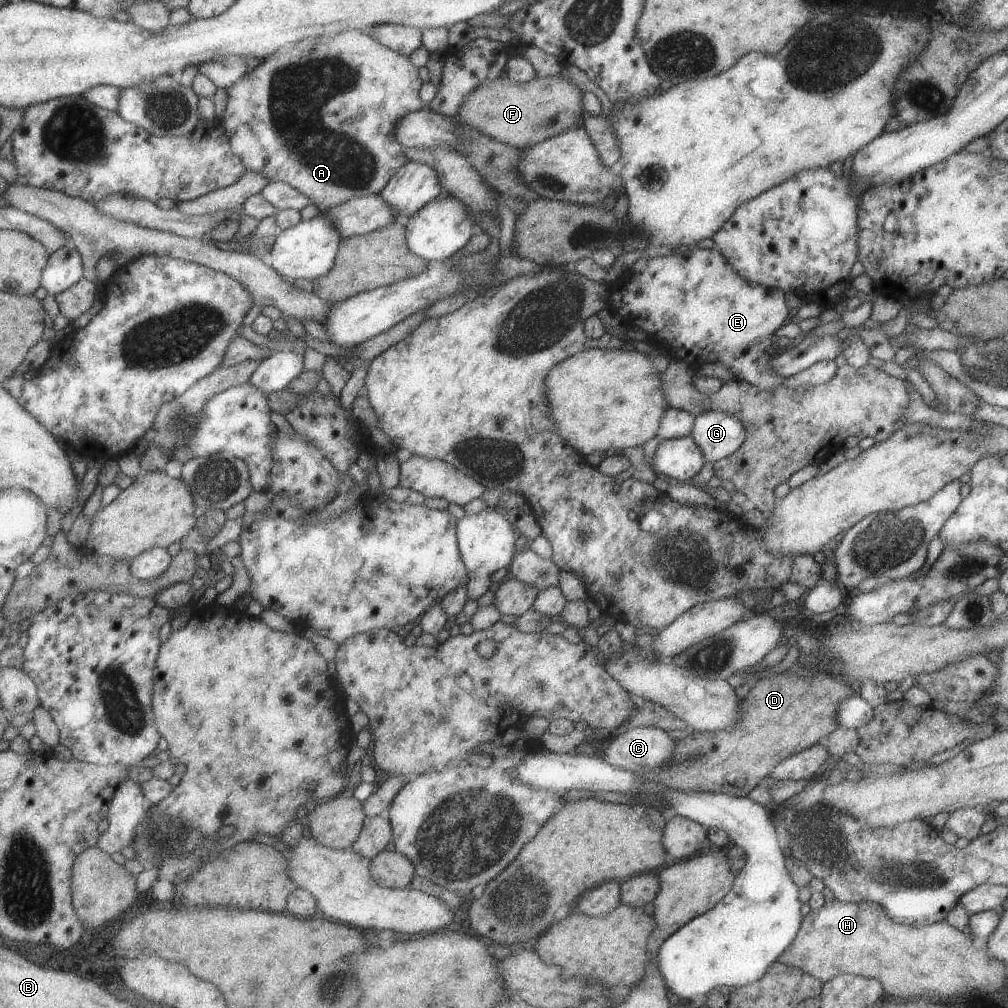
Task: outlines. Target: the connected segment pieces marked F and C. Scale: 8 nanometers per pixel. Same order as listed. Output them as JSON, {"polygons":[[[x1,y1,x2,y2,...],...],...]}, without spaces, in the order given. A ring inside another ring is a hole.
{"polygons":[[[564,73,545,78,533,77,521,84,510,81,507,77,497,77,491,80,485,79,483,83,479,83,479,86,468,92,461,101,455,118,457,122,478,130,493,140,521,149,567,131,571,124,575,124,575,118,583,113,581,98,582,92,566,78]],[[629,727,615,736,602,759,618,769,641,774,664,763,674,751,674,742,657,727]]]}

